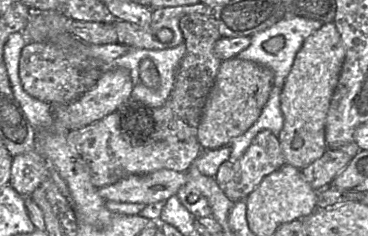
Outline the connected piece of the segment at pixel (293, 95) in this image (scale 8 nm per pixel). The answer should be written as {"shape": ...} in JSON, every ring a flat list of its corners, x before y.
{"shape":[[324,23,304,41,297,52,280,93,280,109,284,122,277,139,286,164,302,170,327,150,326,116,344,58,345,48,333,23]]}

